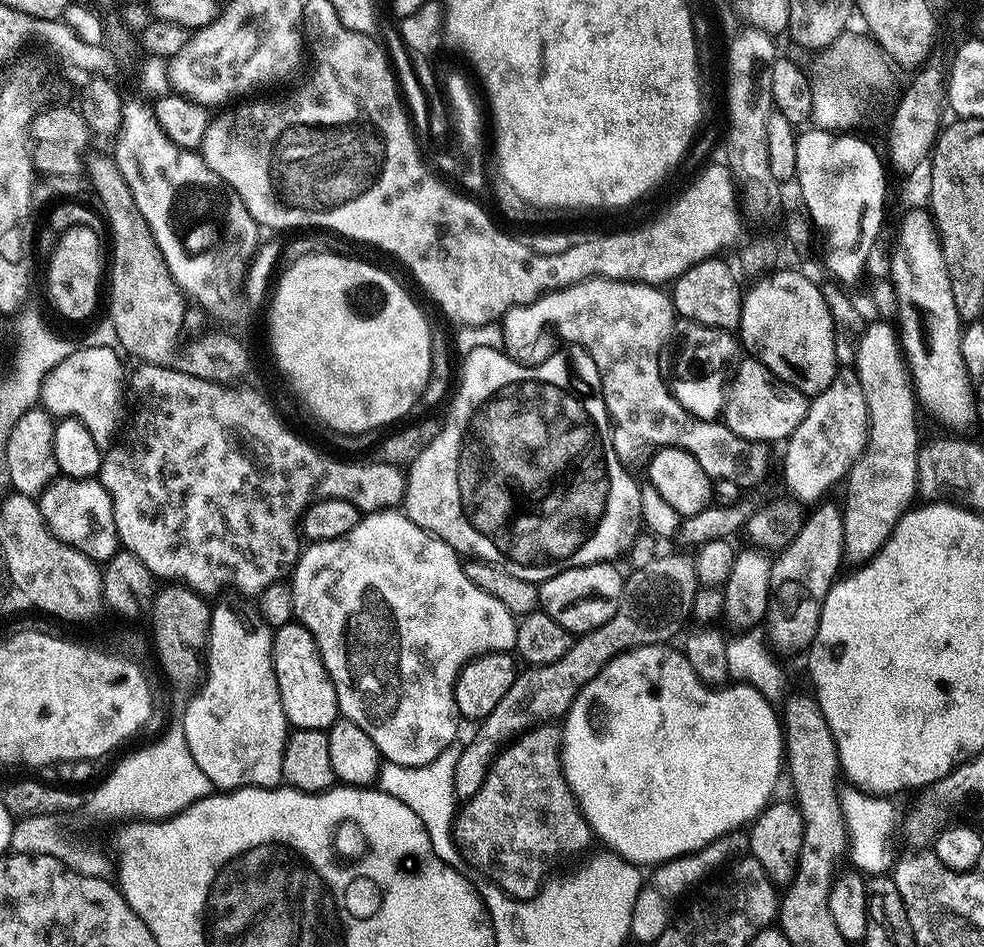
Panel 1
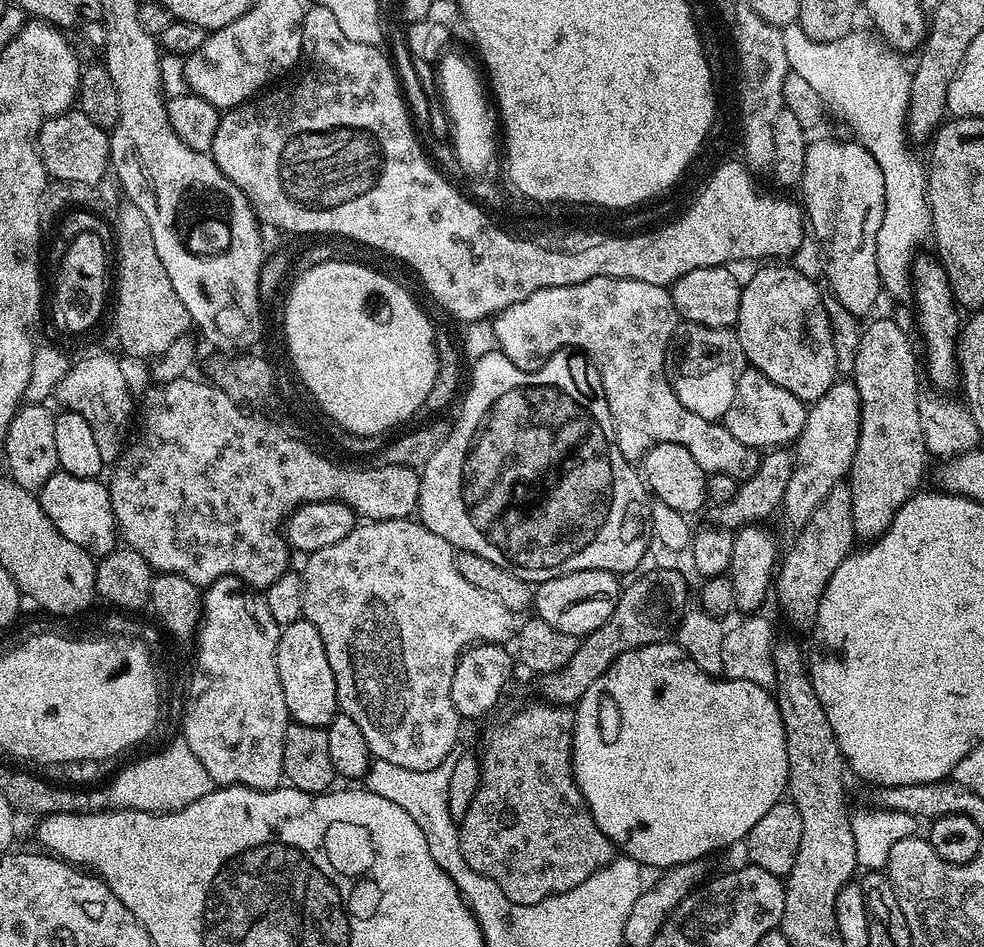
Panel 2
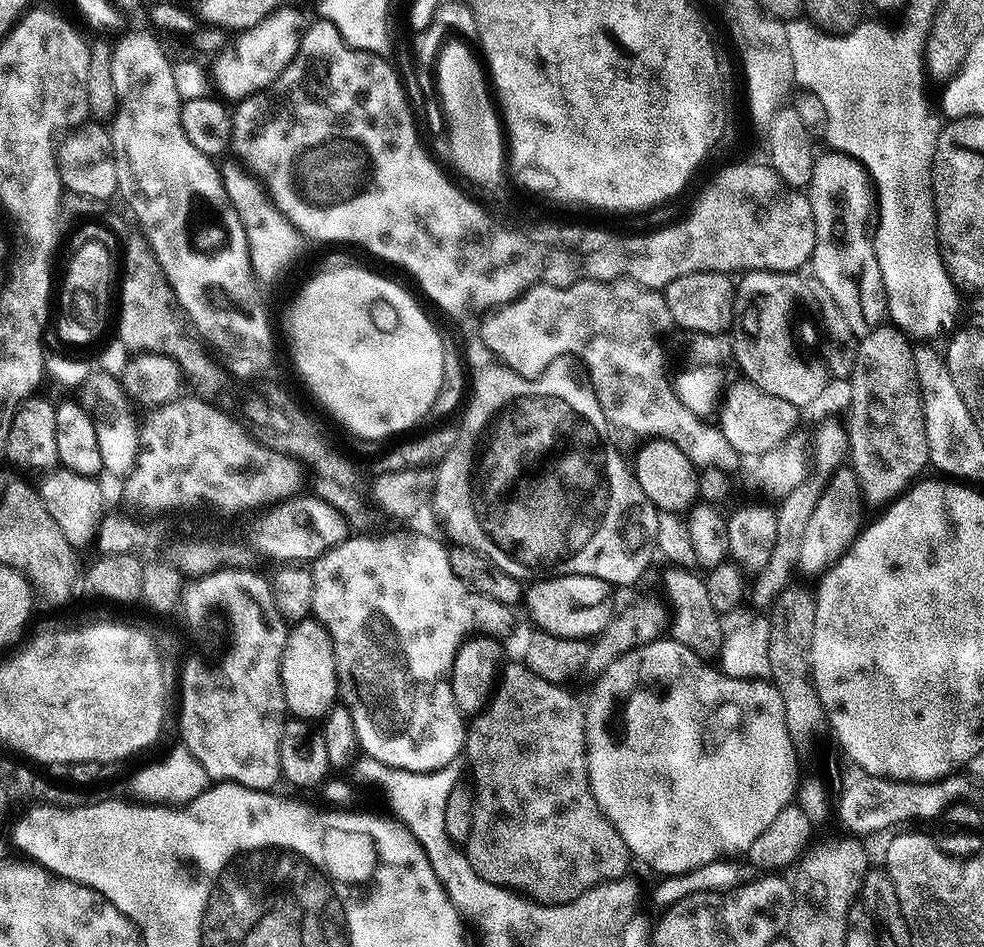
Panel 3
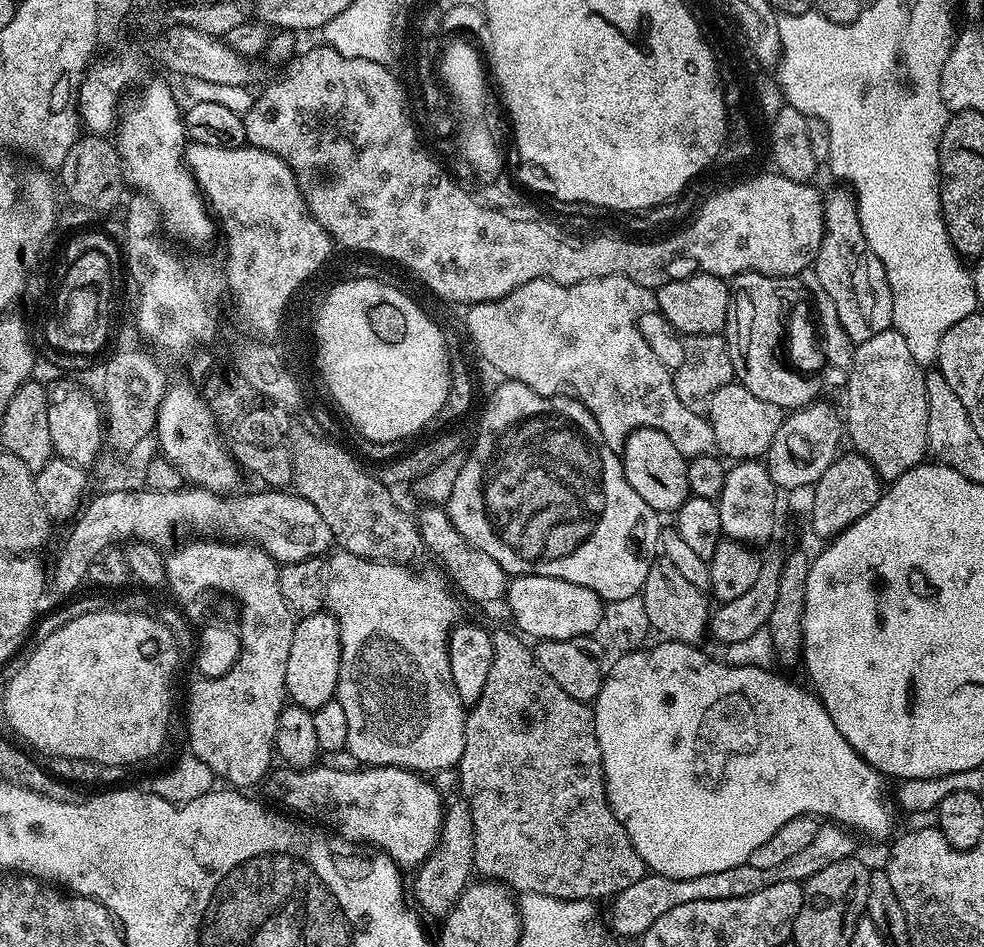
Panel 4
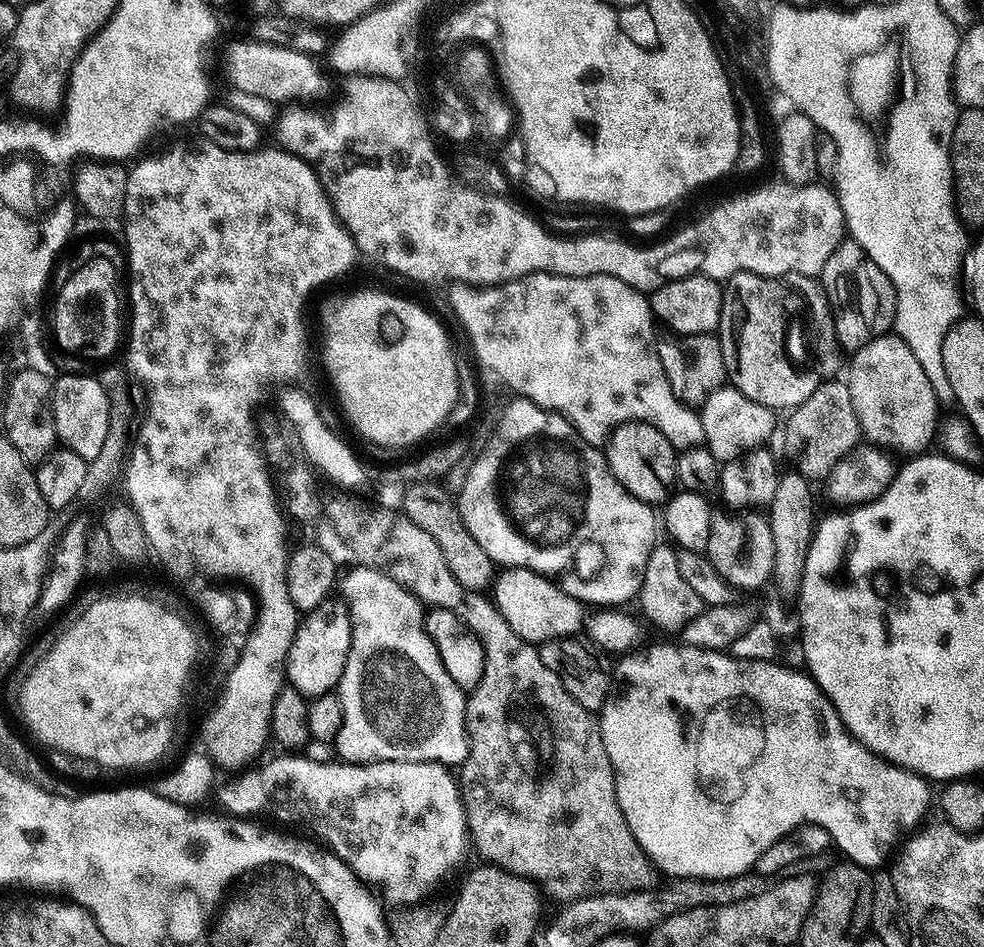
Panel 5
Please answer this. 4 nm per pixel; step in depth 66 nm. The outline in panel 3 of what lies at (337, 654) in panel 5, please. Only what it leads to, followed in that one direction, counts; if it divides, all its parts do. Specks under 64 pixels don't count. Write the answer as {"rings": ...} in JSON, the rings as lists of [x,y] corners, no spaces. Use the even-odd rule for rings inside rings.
{"rings":[[[314,618],[295,621],[288,629],[282,654],[282,690],[288,712],[302,720],[319,721],[338,700],[334,646],[330,634]]]}

